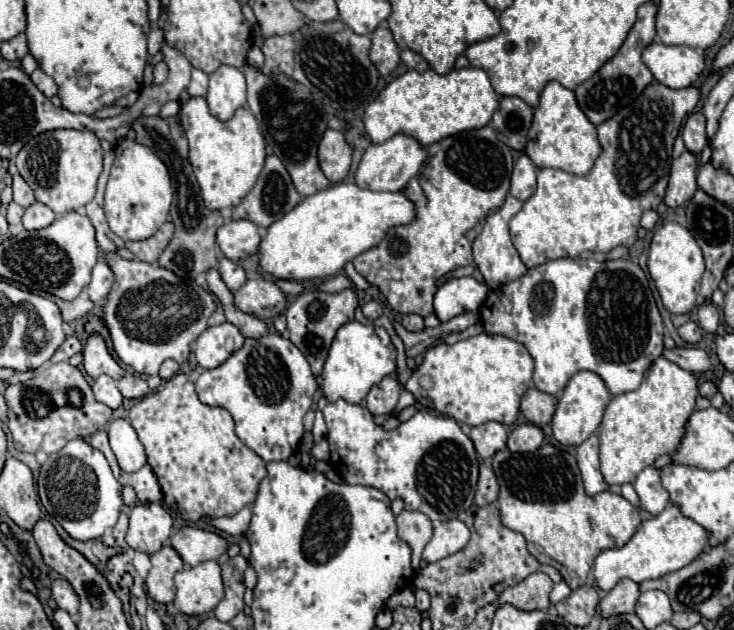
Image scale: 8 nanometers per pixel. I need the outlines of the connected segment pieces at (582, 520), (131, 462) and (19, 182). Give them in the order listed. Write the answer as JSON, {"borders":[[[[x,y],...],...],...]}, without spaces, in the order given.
{"borders":[[[[544,444],[530,454],[512,454],[504,448],[494,454],[492,468],[500,484],[498,510],[502,524],[524,534],[528,551],[538,562],[554,566],[572,590],[586,584],[600,550],[624,546],[642,522],[638,508],[620,494],[606,490],[593,497],[586,496],[576,458],[566,450],[556,450],[552,444]]],[[[116,418],[108,426],[110,448],[124,472],[136,472],[146,464],[146,450],[128,420]]],[[[14,174],[12,176],[12,190],[14,190],[14,202],[20,204],[20,206],[30,206],[34,202],[34,192],[32,188],[24,182],[24,178],[20,174]]]]}

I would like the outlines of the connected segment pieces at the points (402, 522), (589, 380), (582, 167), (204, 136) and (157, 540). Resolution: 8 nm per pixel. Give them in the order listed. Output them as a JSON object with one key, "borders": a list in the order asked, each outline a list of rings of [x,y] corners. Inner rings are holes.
{"borders":[[[[402,510],[396,516],[396,524],[398,524],[398,536],[410,544],[412,548],[412,568],[418,570],[420,568],[420,560],[422,560],[422,550],[424,546],[430,542],[430,518],[422,512],[408,512]]],[[[576,372],[570,378],[570,382],[566,384],[566,388],[562,390],[562,396],[558,398],[556,412],[554,412],[554,418],[552,418],[554,438],[562,446],[580,446],[600,426],[600,420],[602,420],[602,414],[604,414],[608,402],[610,402],[610,392],[608,392],[606,384],[602,382],[602,378],[598,374]]],[[[548,82],[540,94],[540,104],[534,108],[534,118],[524,148],[526,156],[538,168],[558,168],[570,174],[586,174],[600,154],[596,126],[578,108],[574,92],[558,82]]],[[[188,98],[180,108],[180,122],[190,142],[190,164],[200,184],[204,204],[210,210],[238,206],[252,190],[266,158],[266,144],[256,118],[246,108],[240,108],[230,120],[220,122],[208,112],[204,98]]],[[[162,502],[136,504],[130,512],[130,528],[126,542],[134,550],[154,554],[170,538],[172,516]]]]}

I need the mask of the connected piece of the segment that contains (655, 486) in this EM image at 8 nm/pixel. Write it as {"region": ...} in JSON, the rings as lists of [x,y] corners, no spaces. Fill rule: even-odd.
{"region":[[[652,466],[642,470],[634,480],[634,490],[640,498],[640,510],[660,514],[668,504],[668,492],[660,484],[660,472]]]}

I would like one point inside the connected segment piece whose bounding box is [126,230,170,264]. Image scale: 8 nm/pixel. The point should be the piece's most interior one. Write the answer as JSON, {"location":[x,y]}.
{"location":[148,250]}

